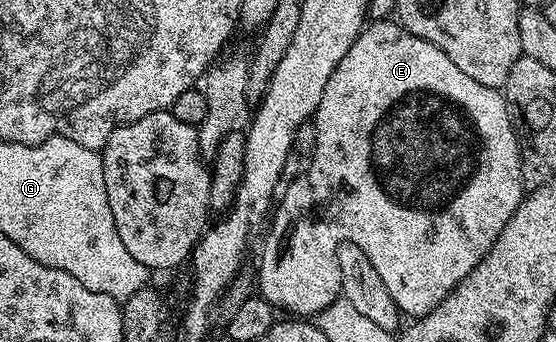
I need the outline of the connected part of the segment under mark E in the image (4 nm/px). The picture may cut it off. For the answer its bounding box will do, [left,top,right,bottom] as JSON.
[256,21,524,320]

